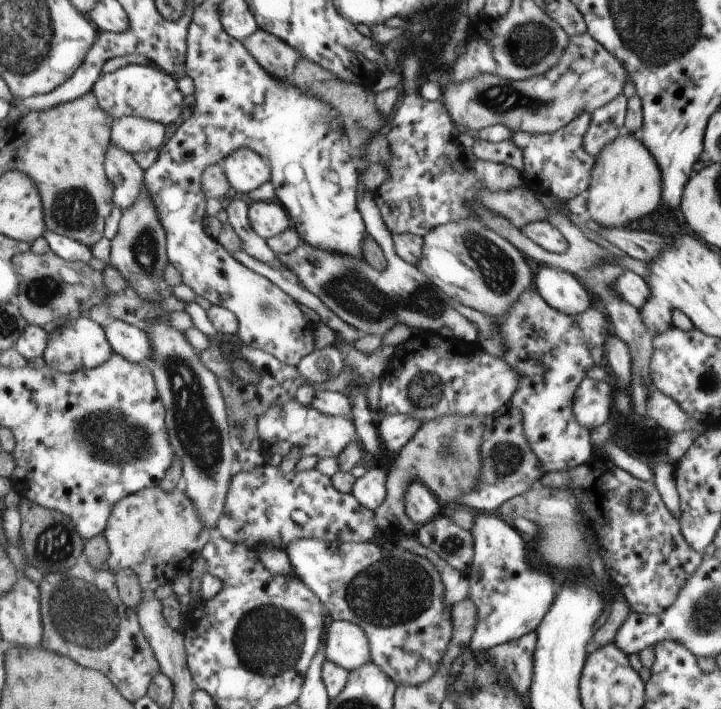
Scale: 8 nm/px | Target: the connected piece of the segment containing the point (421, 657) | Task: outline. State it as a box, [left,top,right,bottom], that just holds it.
[284,538,453,686]

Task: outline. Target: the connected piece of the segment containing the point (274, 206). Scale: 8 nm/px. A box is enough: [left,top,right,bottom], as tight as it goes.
[248,201,292,239]

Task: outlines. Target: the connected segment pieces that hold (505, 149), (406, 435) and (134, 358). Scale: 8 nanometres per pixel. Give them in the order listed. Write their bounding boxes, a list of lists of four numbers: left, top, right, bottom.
[[473,138,523,172],[377,414,422,454],[106,319,152,364]]

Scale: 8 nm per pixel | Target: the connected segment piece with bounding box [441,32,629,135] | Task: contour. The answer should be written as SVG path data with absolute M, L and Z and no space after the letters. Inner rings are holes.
M586 32L569 36L558 64L544 74L510 80L488 73L464 82L456 82L448 76L441 100L453 124L471 134L494 124L533 135L546 134L570 124L582 112L594 114L622 96L627 79L628 72L620 60Z

